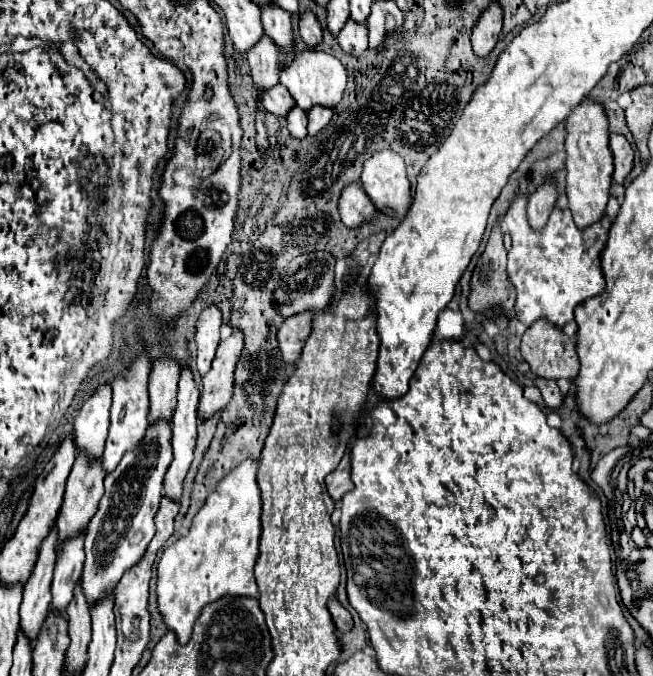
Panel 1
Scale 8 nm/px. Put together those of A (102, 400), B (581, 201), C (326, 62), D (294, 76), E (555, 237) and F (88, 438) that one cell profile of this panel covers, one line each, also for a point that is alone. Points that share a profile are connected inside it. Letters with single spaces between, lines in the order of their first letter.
A F
B
C D
E

